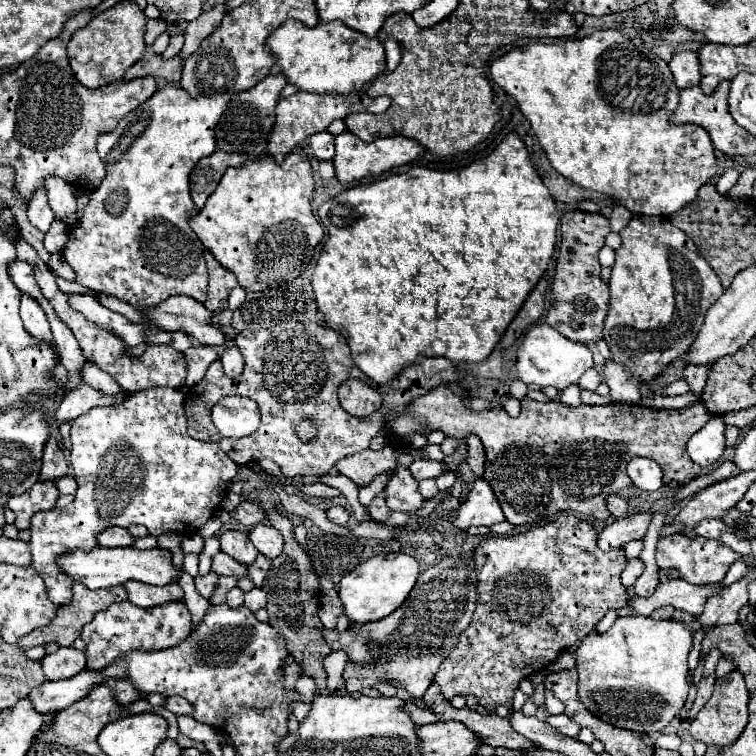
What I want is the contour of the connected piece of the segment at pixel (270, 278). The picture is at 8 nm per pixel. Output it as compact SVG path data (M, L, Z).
M296 149L296 153L290 153L290 155L286 157L286 161L280 163L280 165L274 163L274 159L272 159L270 155L264 155L260 161L246 161L246 165L226 169L226 173L224 173L222 181L218 183L216 191L208 197L204 209L194 217L194 221L190 221L190 225L192 225L192 231L198 235L198 239L204 243L204 247L212 251L212 255L218 259L220 265L224 265L226 269L230 269L230 271L238 277L238 283L240 283L246 291L266 291L266 289L274 289L274 285L284 285L286 281L294 281L296 277L300 277L300 275L306 271L306 267L308 267L310 261L312 261L312 255L314 255L316 245L318 245L318 243L322 241L322 237L324 237L322 225L320 225L320 223L316 221L316 217L312 215L312 207L310 207L310 199L308 199L308 197L312 197L312 193L314 193L312 167L310 167L310 161L308 161L308 155L304 153L304 149Z

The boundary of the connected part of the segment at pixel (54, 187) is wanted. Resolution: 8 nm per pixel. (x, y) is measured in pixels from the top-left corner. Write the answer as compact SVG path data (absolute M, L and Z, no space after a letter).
M48 177L46 179L46 189L48 189L50 207L56 213L58 221L76 213L76 197L72 193L74 187L68 181L62 181L60 177Z

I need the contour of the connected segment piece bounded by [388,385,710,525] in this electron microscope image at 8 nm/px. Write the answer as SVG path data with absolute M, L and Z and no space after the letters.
M440 385L412 403L398 419L388 421L388 429L396 435L412 435L422 433L428 435L430 431L442 431L448 437L460 439L466 433L474 433L482 439L486 447L486 471L484 479L494 489L502 511L508 523L514 525L538 525L542 523L542 515L554 515L558 511L576 511L578 515L592 517L592 519L608 519L610 513L606 509L606 497L612 493L620 493L622 489L630 487L630 477L626 473L626 465L630 455L646 455L656 459L662 467L662 481L668 485L670 481L678 481L680 485L688 483L700 473L700 465L696 465L686 453L686 441L690 435L700 431L710 421L710 413L702 401L690 405L686 411L666 411L666 409L650 409L632 403L608 403L608 405L580 405L576 409L566 407L558 401L532 401L528 397L522 399L522 413L518 417L510 417L502 407L486 409L486 411L470 411L464 407L462 399L452 393L450 387Z

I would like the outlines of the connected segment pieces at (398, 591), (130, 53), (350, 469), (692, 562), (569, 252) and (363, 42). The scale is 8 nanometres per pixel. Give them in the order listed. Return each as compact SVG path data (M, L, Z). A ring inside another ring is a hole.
M406 553L396 555L376 555L358 565L354 571L342 577L338 583L340 587L340 599L346 609L346 617L354 623L368 623L368 621L380 621L394 613L402 601L412 591L418 577L418 561Z
M134 1L116 3L112 9L94 17L86 27L78 29L68 43L68 59L76 79L84 87L102 87L122 79L126 69L130 69L136 61L142 59L146 47L144 31L146 15Z
M386 445L380 451L366 449L366 451L360 451L360 453L354 453L350 457L340 459L336 463L336 469L342 475L350 477L358 487L366 487L378 475L390 473L398 461L398 455L400 455L400 451L392 445Z
M682 533L662 537L656 545L656 563L660 569L676 569L680 573L680 579L692 583L692 585L708 585L708 583L718 583L724 579L728 573L728 567L742 559L736 551L732 551L728 545L722 541L714 539L704 539L704 537L688 537Z
M568 211L560 219L560 251L552 277L550 309L546 313L546 323L558 329L564 337L578 343L594 343L602 339L610 291L600 277L598 251L602 249L608 233L610 223L604 215Z
M288 19L278 29L274 29L274 33L268 37L266 43L272 49L272 53L276 55L278 65L282 67L284 75L288 77L288 83L300 87L302 91L348 95L354 91L362 91L362 87L366 83L376 79L380 73L386 73L386 53L384 53L382 41L378 37L370 39L354 29L348 29L346 25L342 25L342 21L328 21L328 23L318 23L316 27L306 27L300 21Z

